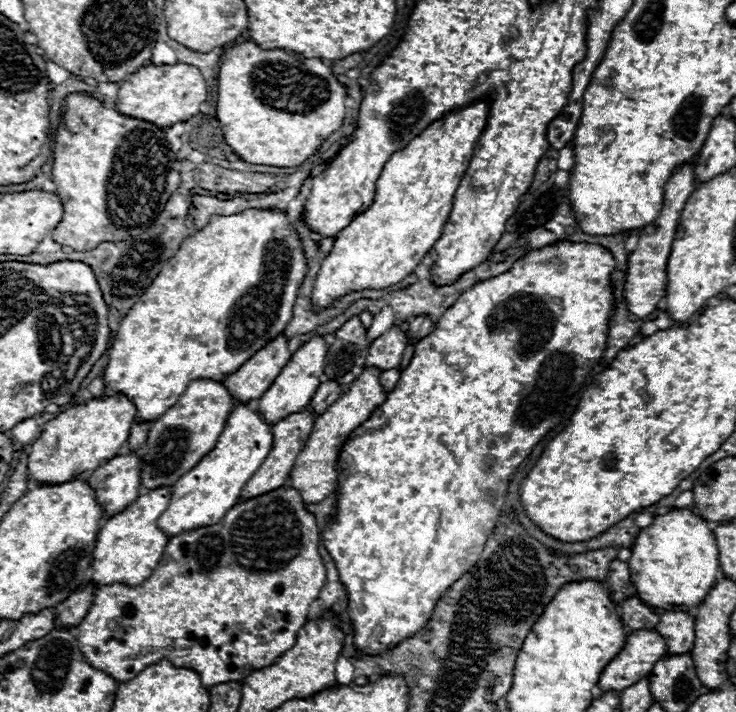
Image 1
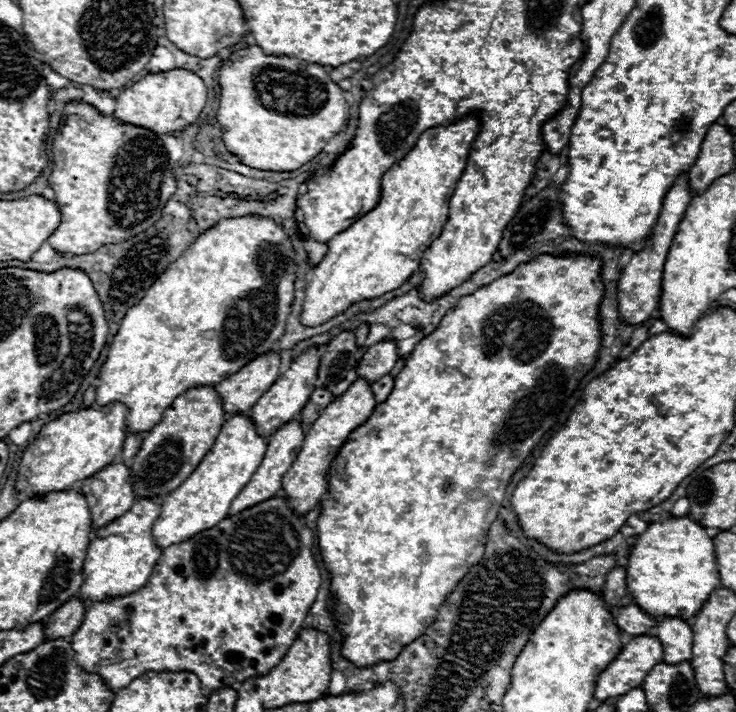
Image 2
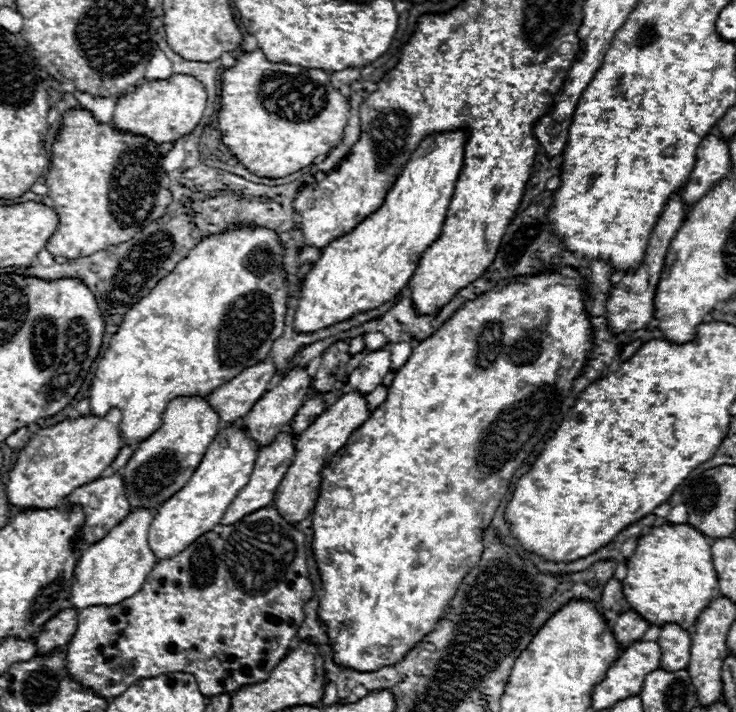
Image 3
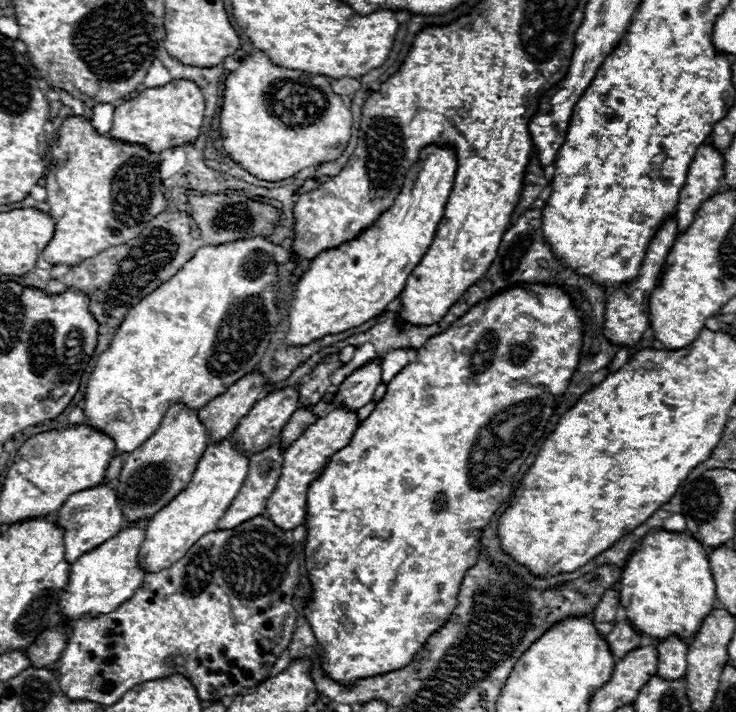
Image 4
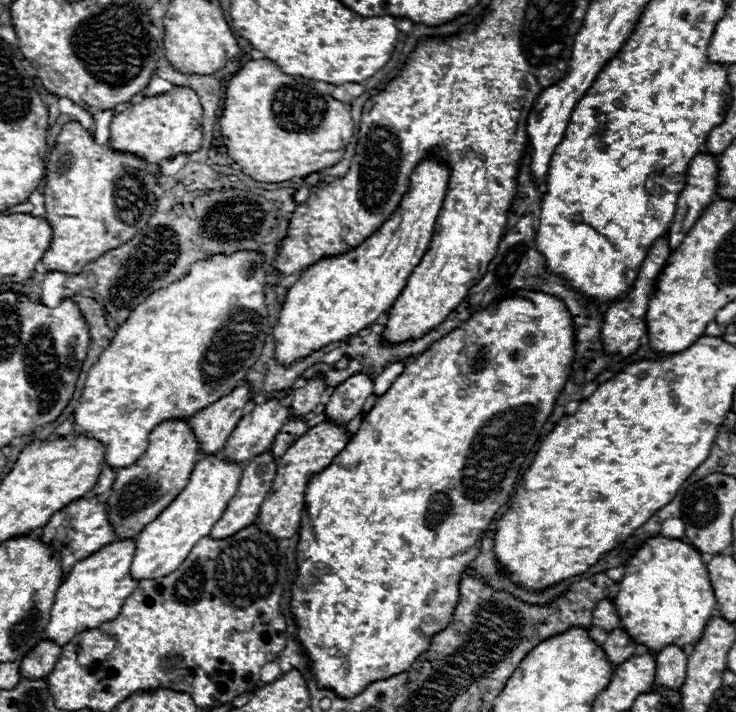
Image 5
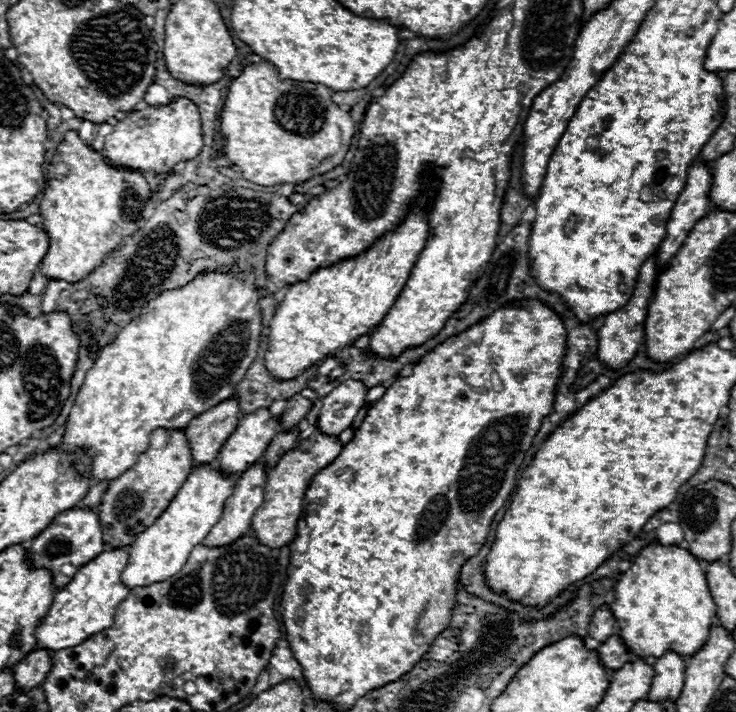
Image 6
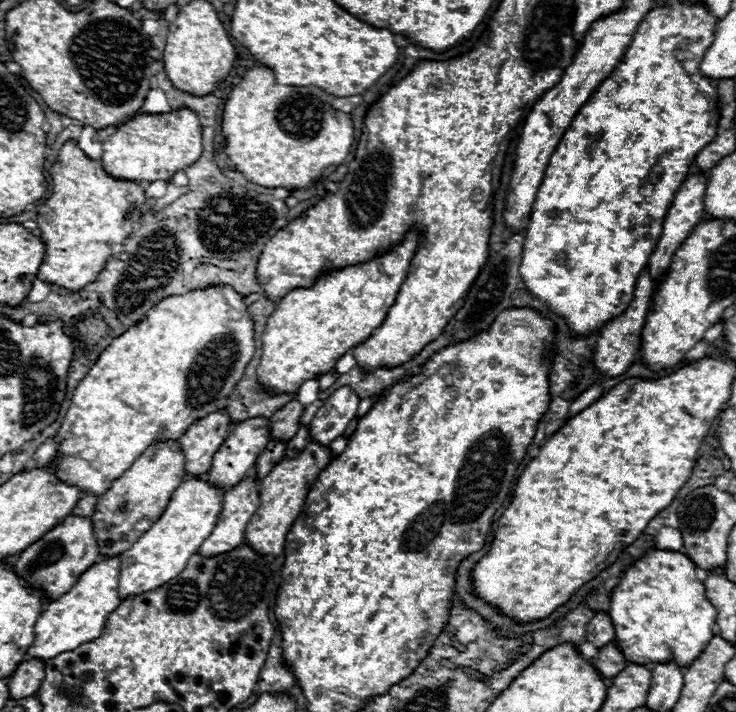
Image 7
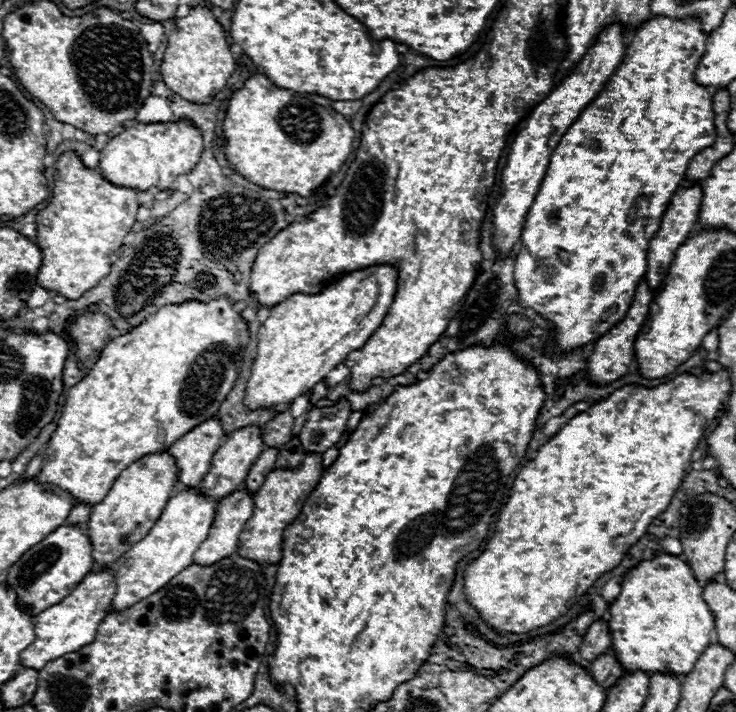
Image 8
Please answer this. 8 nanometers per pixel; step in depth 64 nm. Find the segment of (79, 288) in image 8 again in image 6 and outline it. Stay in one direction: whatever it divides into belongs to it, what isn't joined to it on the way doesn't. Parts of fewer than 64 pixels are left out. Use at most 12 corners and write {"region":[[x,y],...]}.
{"region":[[72,130],[48,166],[46,278],[76,284],[152,192]]}

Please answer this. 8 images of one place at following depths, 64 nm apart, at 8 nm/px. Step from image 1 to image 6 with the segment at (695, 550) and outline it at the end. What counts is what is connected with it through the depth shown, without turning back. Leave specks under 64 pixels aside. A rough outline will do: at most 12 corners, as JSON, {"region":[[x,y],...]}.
{"region":[[646,546],[610,610],[638,658],[690,658],[716,622],[700,562]]}

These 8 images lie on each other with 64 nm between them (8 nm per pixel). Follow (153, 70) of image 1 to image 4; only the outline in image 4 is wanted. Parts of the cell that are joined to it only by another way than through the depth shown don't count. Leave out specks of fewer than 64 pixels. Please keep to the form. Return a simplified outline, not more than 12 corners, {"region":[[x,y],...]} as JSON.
{"region":[[194,82],[116,106],[110,136],[158,154],[192,144],[204,120]]}

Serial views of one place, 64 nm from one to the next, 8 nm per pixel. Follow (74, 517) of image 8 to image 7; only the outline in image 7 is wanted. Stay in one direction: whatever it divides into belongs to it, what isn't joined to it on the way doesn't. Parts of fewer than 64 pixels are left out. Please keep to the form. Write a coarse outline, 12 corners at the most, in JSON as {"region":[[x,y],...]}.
{"region":[[82,498],[72,510],[76,516],[94,514],[98,498]]}

